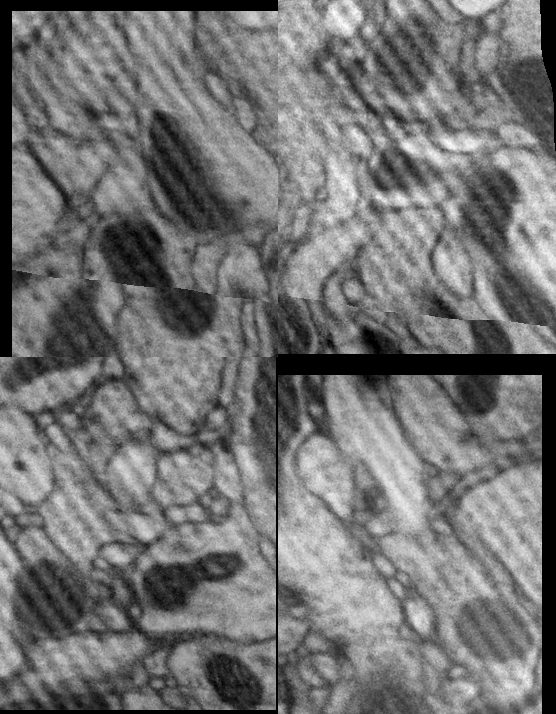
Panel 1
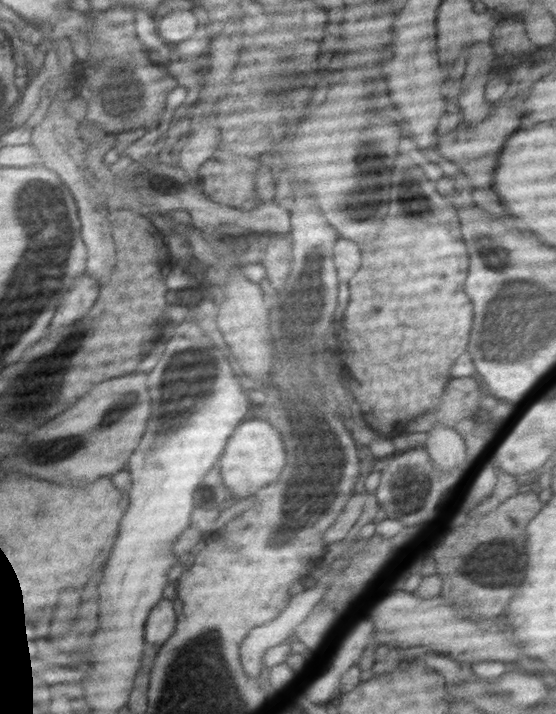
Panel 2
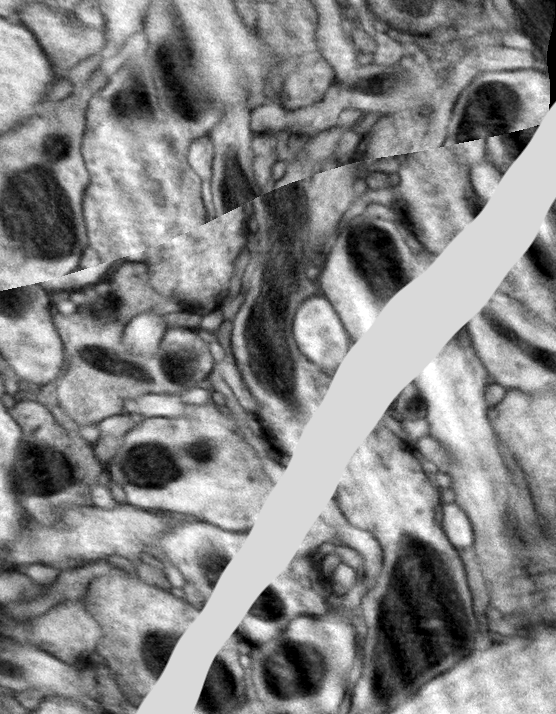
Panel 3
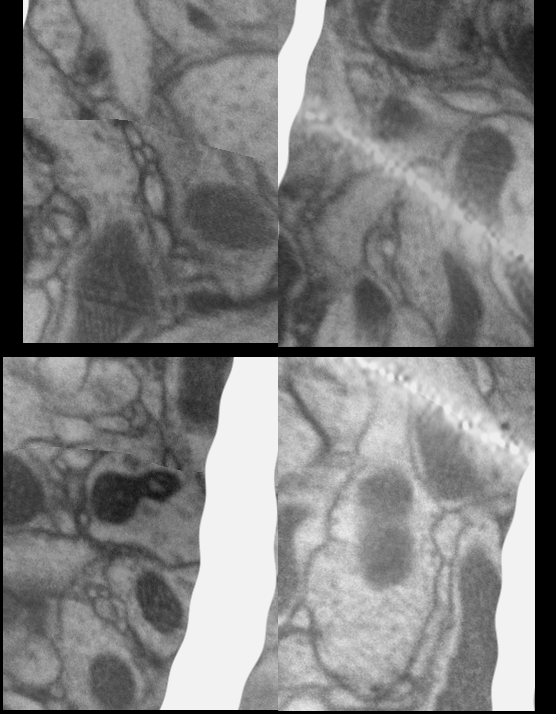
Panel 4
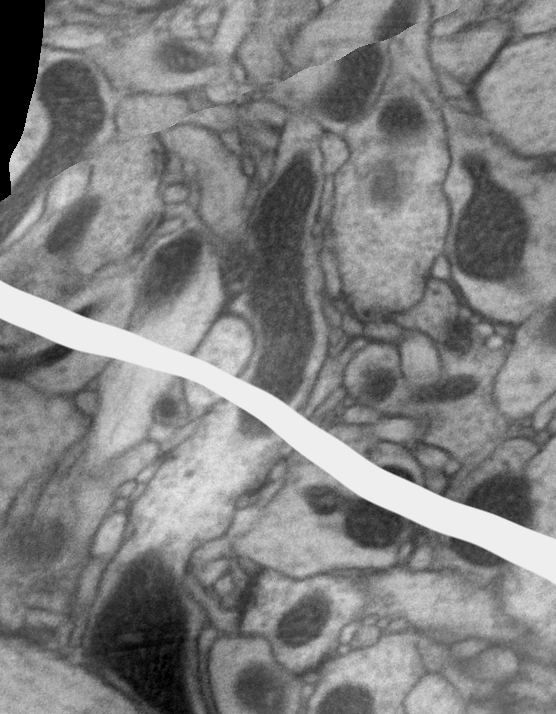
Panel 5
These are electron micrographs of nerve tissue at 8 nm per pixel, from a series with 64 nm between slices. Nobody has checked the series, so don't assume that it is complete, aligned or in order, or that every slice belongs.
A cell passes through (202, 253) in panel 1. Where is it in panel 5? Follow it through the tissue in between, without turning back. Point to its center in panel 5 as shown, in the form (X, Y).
(335, 150)

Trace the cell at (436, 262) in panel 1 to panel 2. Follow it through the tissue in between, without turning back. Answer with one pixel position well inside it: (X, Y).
(83, 296)

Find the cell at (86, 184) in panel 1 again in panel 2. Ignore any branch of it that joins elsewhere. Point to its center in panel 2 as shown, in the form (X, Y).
(462, 147)

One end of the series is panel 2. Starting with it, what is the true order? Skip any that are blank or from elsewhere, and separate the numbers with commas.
2, 3, 5, 4, 1

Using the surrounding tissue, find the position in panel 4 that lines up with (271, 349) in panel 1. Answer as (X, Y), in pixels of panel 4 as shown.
(461, 615)

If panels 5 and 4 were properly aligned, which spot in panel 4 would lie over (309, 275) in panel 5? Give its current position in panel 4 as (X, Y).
(448, 665)

